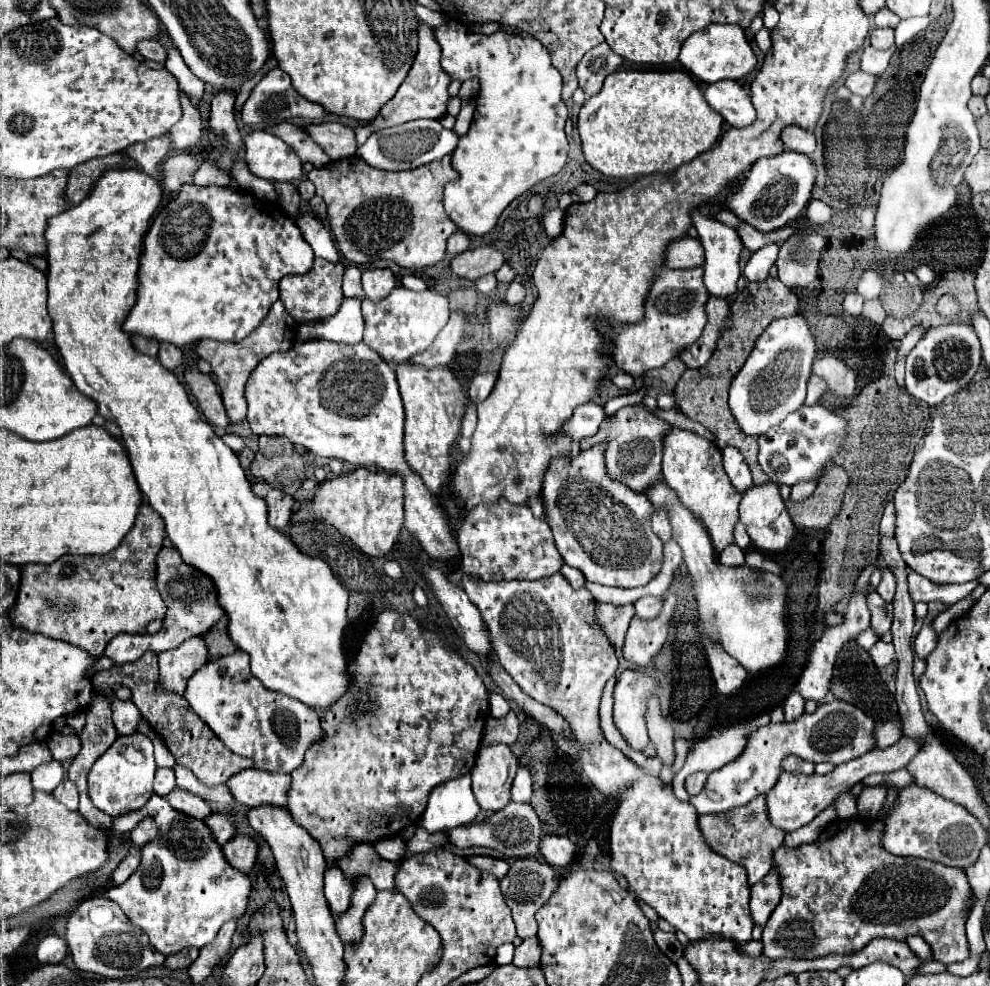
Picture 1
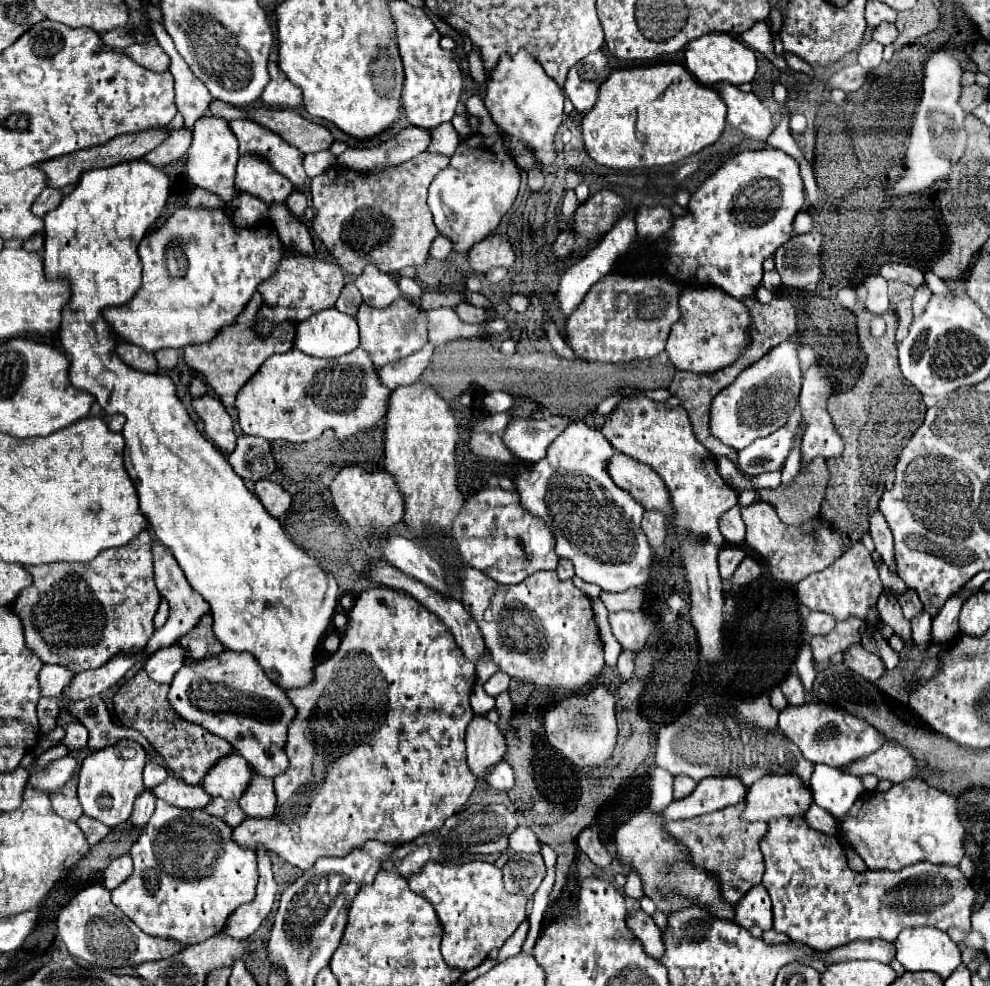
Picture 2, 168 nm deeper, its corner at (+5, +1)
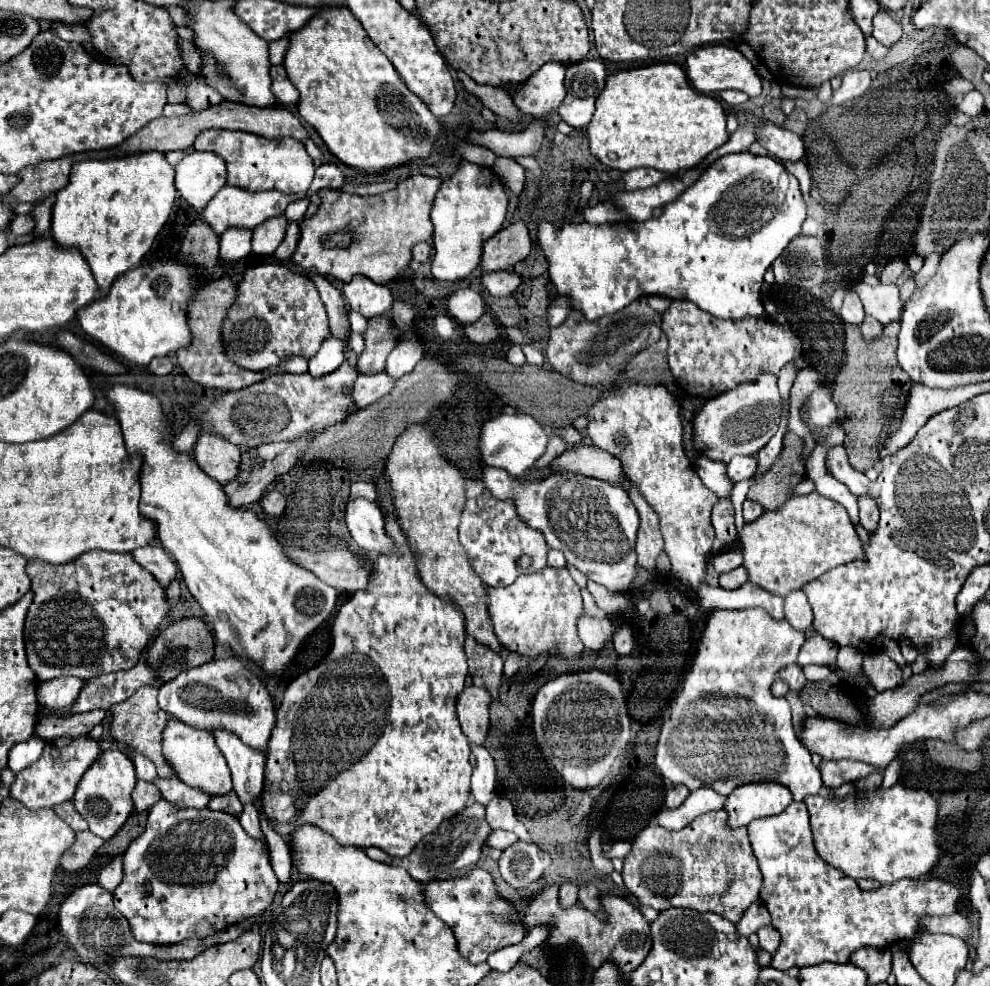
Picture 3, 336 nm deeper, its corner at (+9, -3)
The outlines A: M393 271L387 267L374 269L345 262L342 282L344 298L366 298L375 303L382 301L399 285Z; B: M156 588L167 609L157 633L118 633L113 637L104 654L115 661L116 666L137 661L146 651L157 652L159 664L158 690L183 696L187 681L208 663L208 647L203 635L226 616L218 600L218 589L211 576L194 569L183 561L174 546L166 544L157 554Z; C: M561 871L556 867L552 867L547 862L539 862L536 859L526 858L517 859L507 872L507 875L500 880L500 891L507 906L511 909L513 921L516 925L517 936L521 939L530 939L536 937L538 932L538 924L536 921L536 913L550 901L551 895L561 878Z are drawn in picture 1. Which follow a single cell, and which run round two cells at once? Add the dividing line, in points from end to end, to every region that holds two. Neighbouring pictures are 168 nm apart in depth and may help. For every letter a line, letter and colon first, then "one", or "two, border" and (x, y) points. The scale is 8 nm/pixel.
A: two, border (364, 268), (361, 271), (361, 288), (365, 297)
B: two, border (202, 636), (190, 636), (175, 648), (157, 653)
C: one

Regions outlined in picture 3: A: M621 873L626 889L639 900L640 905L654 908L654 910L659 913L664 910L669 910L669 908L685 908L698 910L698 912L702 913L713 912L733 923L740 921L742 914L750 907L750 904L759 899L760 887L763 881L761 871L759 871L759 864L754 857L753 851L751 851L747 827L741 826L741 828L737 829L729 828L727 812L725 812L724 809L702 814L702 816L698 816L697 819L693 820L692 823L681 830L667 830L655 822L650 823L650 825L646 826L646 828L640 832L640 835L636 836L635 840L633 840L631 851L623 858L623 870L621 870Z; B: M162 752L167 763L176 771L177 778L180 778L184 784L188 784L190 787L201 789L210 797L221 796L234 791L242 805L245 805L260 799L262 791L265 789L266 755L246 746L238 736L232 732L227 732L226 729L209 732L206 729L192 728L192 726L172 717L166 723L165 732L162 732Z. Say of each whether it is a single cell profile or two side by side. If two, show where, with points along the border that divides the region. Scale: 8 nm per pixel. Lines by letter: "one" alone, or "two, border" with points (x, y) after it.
A: one
B: two, border (213, 732), (215, 745), (225, 758), (229, 768), (233, 790)

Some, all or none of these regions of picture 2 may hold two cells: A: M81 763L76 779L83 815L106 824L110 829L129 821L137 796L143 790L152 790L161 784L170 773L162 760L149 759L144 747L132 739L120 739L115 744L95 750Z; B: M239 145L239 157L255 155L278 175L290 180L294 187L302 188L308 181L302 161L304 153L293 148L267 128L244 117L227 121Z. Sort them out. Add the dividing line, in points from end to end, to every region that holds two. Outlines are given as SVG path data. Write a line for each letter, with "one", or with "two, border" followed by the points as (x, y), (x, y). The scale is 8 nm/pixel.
A: two, border (149, 759), (143, 765), (142, 770), (142, 783), (145, 788)
B: one

